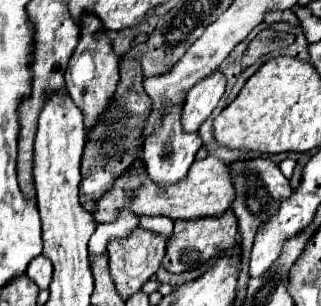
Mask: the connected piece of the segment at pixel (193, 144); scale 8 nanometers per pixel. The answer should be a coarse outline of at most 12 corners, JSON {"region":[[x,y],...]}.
{"region":[[180,107],[146,143],[146,171],[160,189],[186,177],[202,145],[182,133]]}

